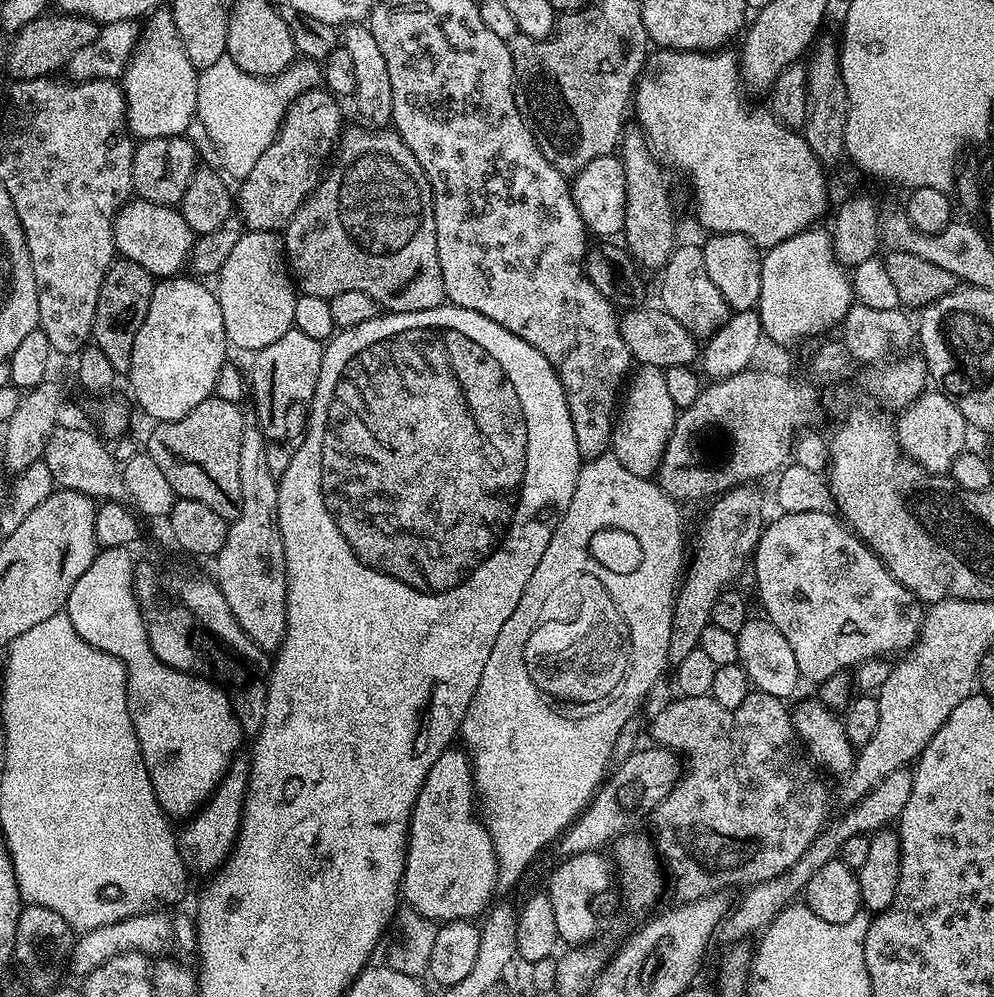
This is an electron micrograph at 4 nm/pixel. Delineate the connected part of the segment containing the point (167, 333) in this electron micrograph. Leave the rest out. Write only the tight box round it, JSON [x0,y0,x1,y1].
[130,274,230,421]

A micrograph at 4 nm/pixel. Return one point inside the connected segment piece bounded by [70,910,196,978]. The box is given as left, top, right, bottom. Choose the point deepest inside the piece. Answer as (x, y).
(154, 932)

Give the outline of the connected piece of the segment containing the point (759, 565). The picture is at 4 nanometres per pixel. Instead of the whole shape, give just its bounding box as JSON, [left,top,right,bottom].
[754,512,925,682]

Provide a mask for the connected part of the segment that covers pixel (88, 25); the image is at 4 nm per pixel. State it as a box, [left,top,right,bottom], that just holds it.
[8,14,101,81]

